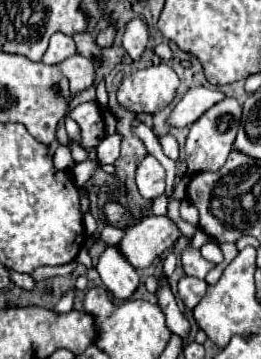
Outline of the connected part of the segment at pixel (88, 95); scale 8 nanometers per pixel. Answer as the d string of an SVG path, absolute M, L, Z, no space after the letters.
M93 85L87 90L84 90L83 92L77 94L77 96L75 96L75 98L72 99L72 101L69 104L69 110L67 111L67 117L69 117L71 110L73 110L75 106L78 106L83 102L89 102L95 100L96 100L96 87L95 85Z

